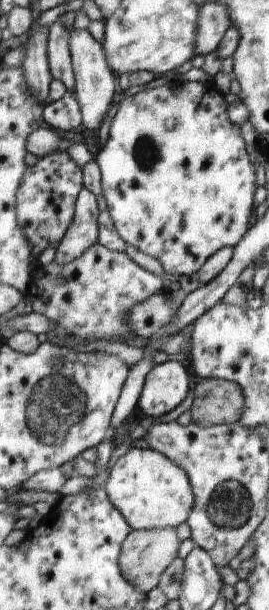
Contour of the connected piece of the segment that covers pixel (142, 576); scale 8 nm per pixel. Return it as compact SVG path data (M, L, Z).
M175 528L135 530L130 534L131 536L127 536L127 544L122 544L124 556L119 556L119 568L122 569L126 580L131 580L131 584L139 588L139 592L148 593L157 587L161 574L173 562L173 558L179 556L181 540Z

